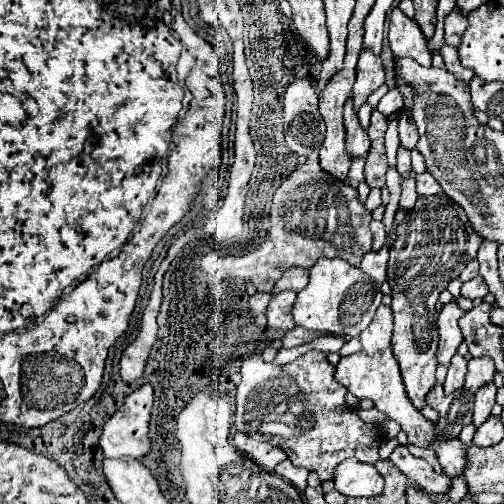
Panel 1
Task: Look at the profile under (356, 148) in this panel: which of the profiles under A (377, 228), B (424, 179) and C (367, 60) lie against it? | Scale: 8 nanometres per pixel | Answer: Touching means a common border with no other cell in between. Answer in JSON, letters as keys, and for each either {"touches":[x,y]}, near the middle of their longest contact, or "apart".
{"A":"apart","B":"apart","C":{"touches":[352,104]}}

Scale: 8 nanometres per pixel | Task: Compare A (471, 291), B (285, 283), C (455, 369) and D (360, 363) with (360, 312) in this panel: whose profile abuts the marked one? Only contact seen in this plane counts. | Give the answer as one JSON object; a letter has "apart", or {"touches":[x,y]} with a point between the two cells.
{"A":"apart","B":{"touches":[306,284]},"C":"apart","D":{"touches":[371,321]}}

